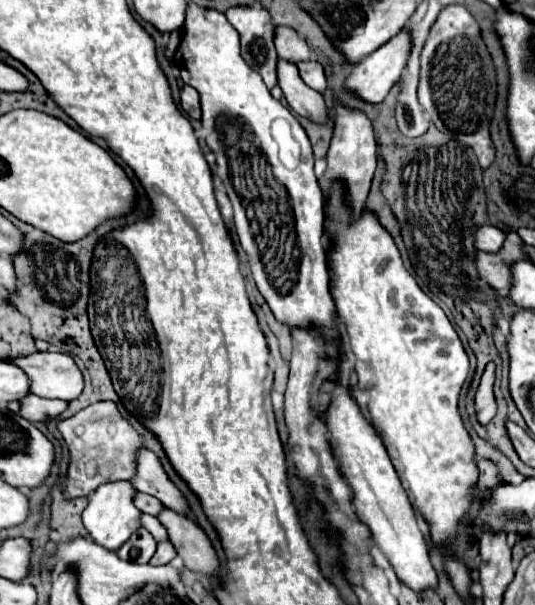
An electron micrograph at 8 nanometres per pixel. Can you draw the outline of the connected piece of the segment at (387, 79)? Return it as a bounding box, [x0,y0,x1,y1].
[344,31,410,103]

